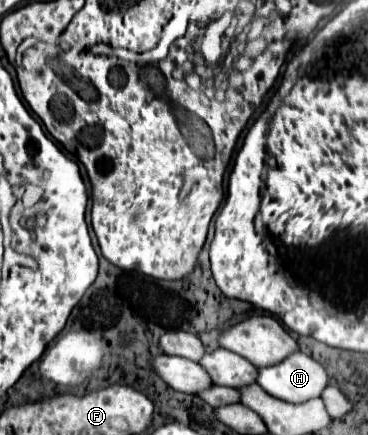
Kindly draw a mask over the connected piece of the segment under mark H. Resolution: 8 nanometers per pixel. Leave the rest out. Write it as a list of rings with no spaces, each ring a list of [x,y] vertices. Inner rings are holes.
[[[295,352],[281,364],[259,368],[257,382],[271,396],[299,404],[319,398],[323,388],[327,388],[329,376],[311,356]]]

